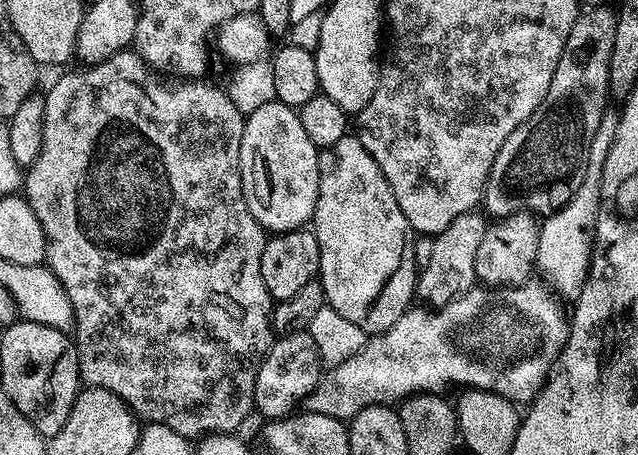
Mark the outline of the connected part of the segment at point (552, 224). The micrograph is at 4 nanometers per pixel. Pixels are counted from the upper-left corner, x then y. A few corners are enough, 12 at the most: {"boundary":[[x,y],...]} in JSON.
{"boundary":[[605,110],[578,193],[540,223],[539,270],[568,301],[592,264],[602,169],[619,114]]}

